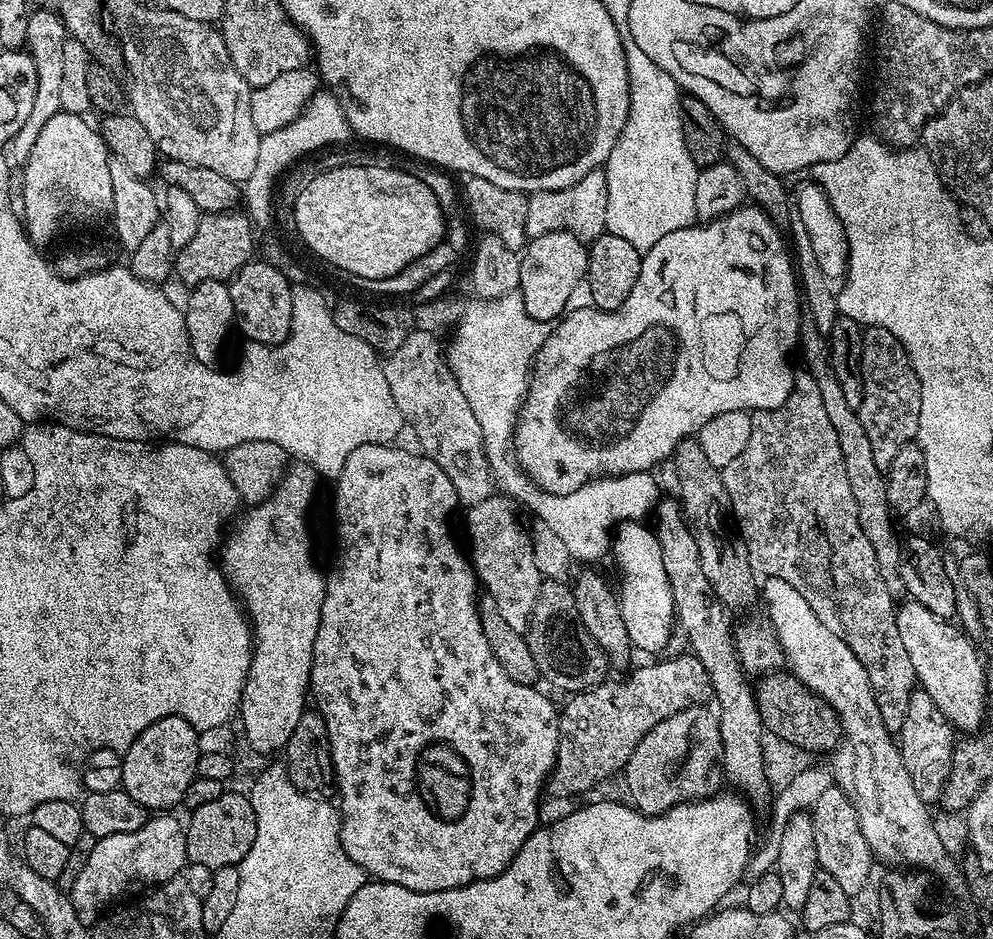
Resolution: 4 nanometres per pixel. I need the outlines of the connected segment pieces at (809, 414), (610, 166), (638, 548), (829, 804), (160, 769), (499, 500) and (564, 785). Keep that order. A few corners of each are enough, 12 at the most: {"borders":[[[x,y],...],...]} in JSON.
{"borders":[[[795,373],[720,477],[761,577],[854,650],[918,688],[822,390]],[[623,45],[630,110],[606,231],[643,254],[697,223],[682,90]],[[655,531],[611,537],[633,649],[667,649],[676,607]],[[840,787],[812,805],[819,871],[859,897],[874,857]],[[167,716],[122,753],[120,788],[149,810],[184,804],[198,729]],[[517,505],[468,512],[470,563],[506,622],[527,625],[542,577]],[[695,654],[569,695],[547,791],[619,773],[666,718],[709,699]]]}

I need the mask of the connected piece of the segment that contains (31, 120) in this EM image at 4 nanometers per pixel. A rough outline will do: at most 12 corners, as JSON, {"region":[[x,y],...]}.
{"region":[[53,9],[30,11],[26,51],[38,74],[34,107],[14,134],[11,159],[28,160],[42,126],[61,111],[62,46]]}

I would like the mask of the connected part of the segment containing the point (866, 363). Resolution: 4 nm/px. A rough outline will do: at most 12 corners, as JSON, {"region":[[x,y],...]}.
{"region":[[864,328],[858,410],[887,470],[916,440],[920,383],[902,342]]}

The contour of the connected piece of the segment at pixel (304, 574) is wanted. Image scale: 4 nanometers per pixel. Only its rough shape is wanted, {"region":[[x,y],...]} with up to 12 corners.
{"region":[[311,467],[222,544],[252,625],[238,721],[283,750],[306,710],[322,568]]}

